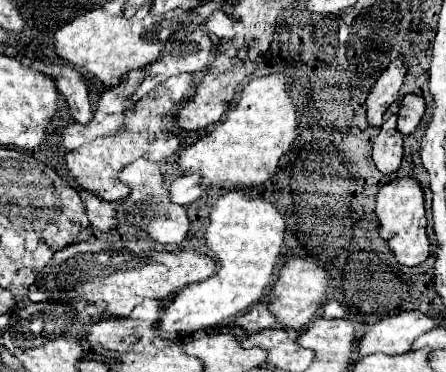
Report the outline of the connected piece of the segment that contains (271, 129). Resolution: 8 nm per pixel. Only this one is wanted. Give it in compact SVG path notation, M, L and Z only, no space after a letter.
M284 74L252 80L242 88L232 108L206 136L180 150L176 160L178 166L184 174L200 174L200 184L204 186L216 186L222 182L240 184L246 176L252 180L268 180L282 158L282 140L298 140L296 136L300 136L296 106L290 100L288 90L290 78Z

